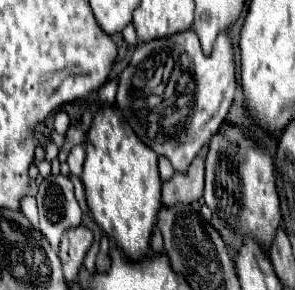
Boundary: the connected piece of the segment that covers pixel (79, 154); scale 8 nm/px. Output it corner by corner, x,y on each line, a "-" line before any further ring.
77,145
69,152
67,164
71,168
71,174
79,176
85,159
85,149
82,145

